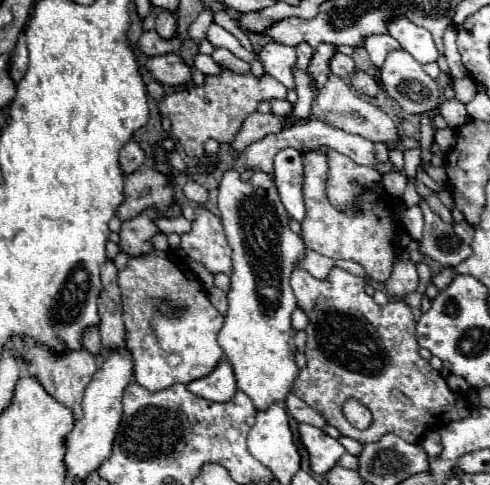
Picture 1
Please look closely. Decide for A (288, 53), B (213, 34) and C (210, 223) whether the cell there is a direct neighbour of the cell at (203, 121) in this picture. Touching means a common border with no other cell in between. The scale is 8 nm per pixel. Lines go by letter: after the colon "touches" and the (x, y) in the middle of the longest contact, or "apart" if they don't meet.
A: touches (277, 80)
B: touches (255, 74)
C: apart

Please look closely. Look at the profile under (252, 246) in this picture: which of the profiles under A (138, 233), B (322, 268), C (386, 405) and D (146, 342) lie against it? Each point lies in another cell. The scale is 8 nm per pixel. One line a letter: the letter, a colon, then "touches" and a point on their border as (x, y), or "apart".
A: apart
B: touches (301, 257)
C: touches (292, 288)
D: touches (217, 335)

